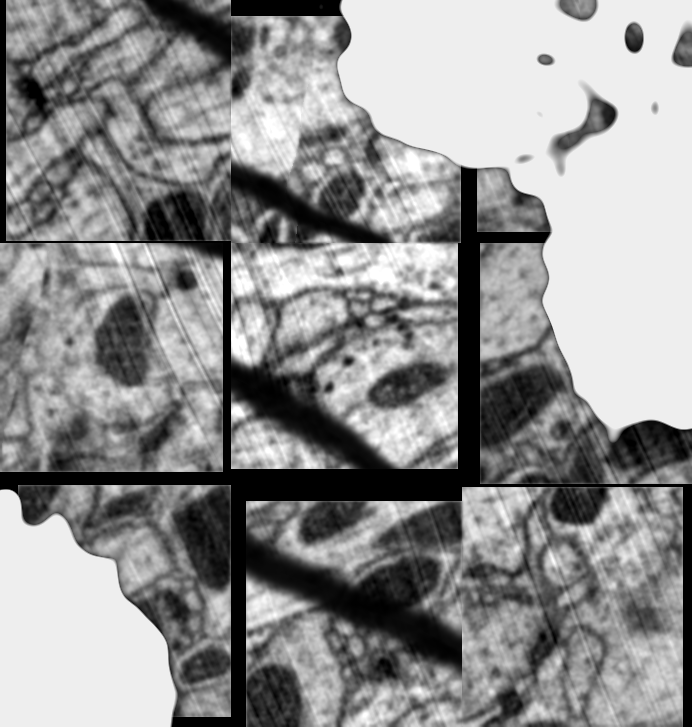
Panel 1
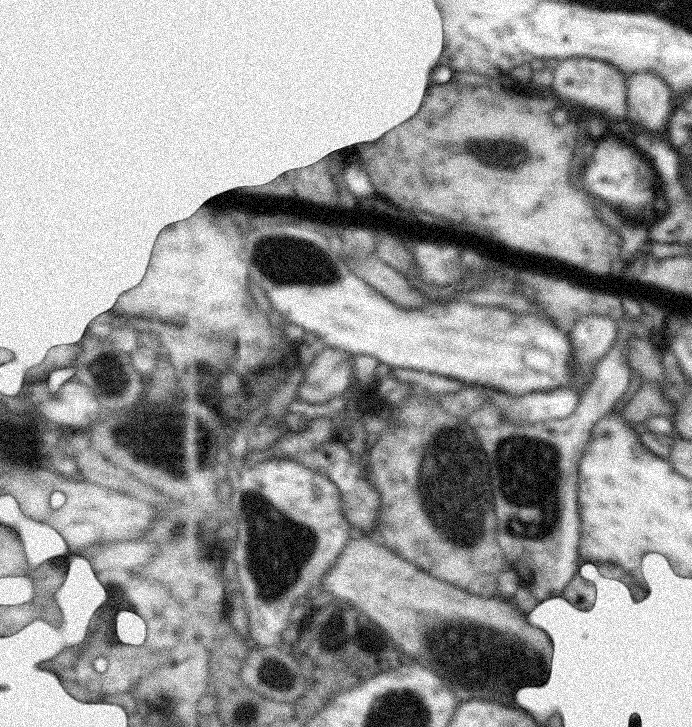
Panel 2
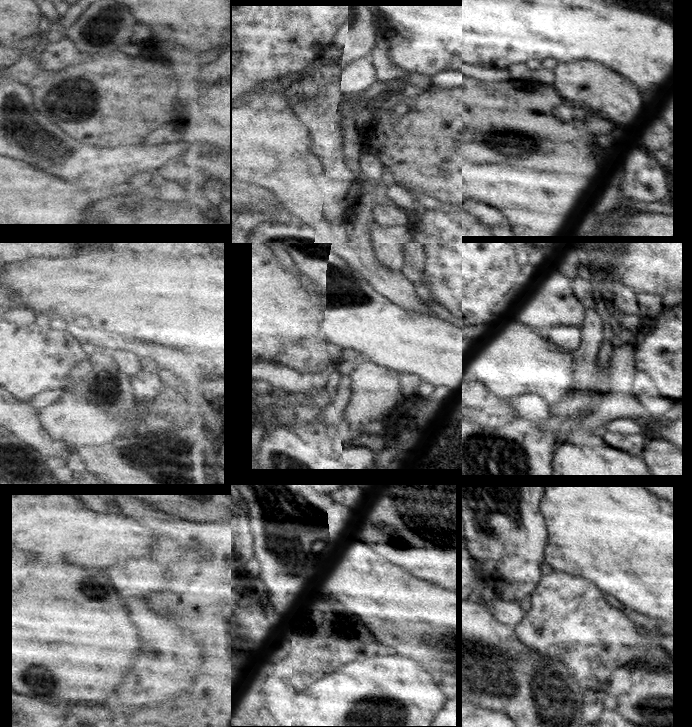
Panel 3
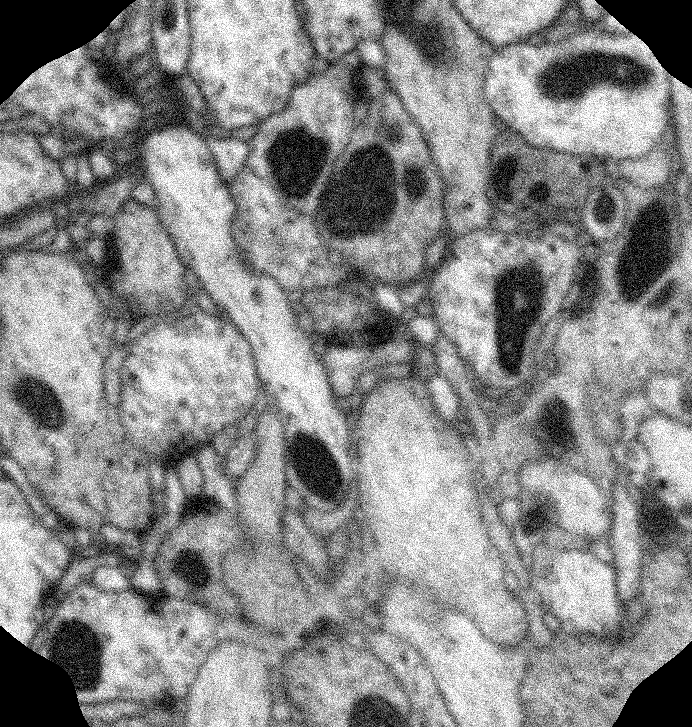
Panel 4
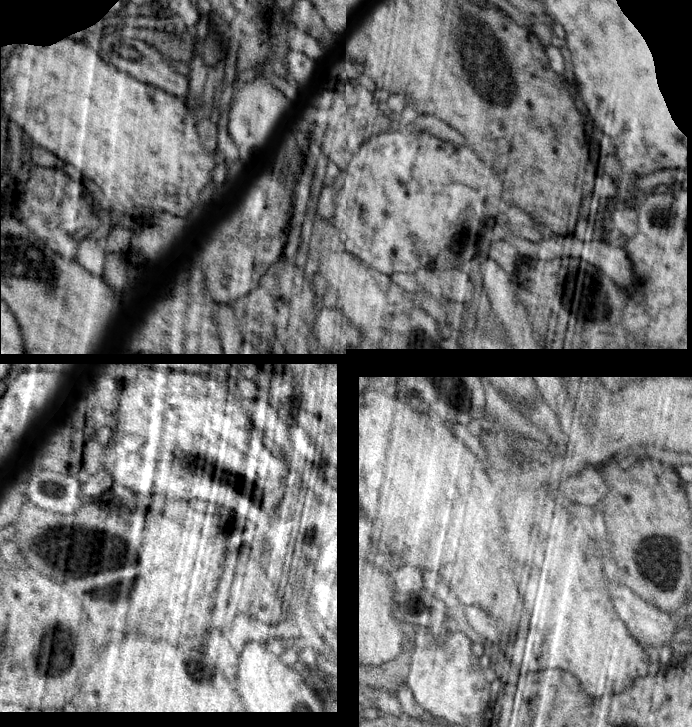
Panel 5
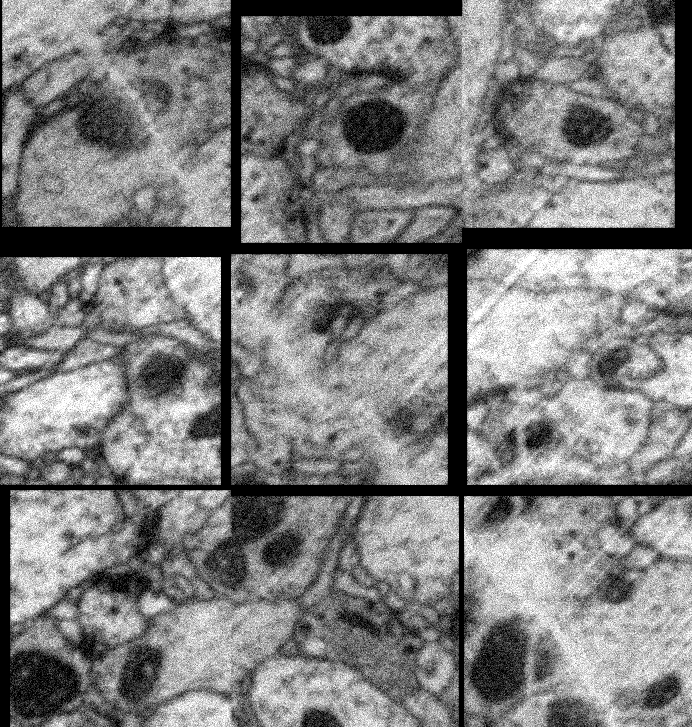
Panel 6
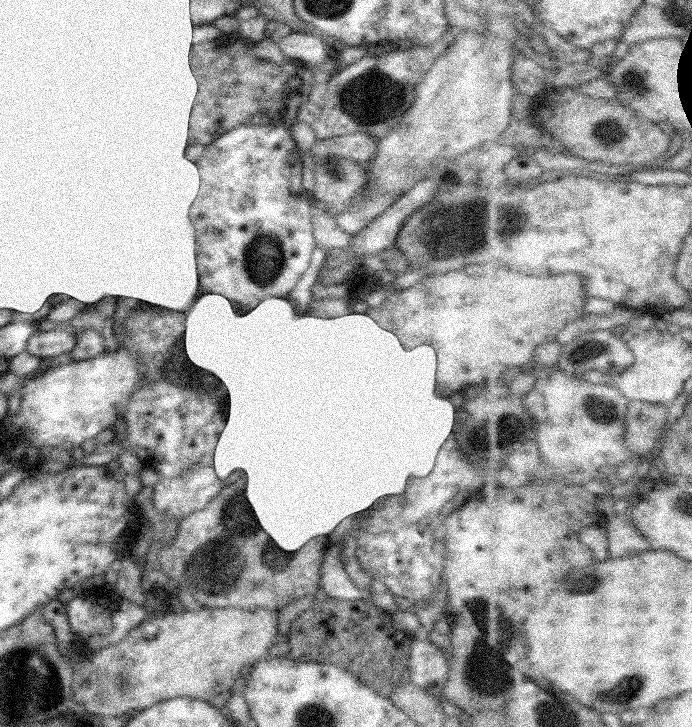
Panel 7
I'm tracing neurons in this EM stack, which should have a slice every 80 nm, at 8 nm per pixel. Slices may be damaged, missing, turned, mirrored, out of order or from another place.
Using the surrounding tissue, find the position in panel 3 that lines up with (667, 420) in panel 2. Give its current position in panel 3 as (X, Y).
(639, 423)

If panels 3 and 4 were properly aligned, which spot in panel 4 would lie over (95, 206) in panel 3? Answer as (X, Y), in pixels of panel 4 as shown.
(435, 633)

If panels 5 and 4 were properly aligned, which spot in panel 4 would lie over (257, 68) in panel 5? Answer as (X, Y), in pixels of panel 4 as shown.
(125, 131)

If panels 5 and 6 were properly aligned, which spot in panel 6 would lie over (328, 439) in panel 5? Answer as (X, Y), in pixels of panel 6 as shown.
(436, 390)

